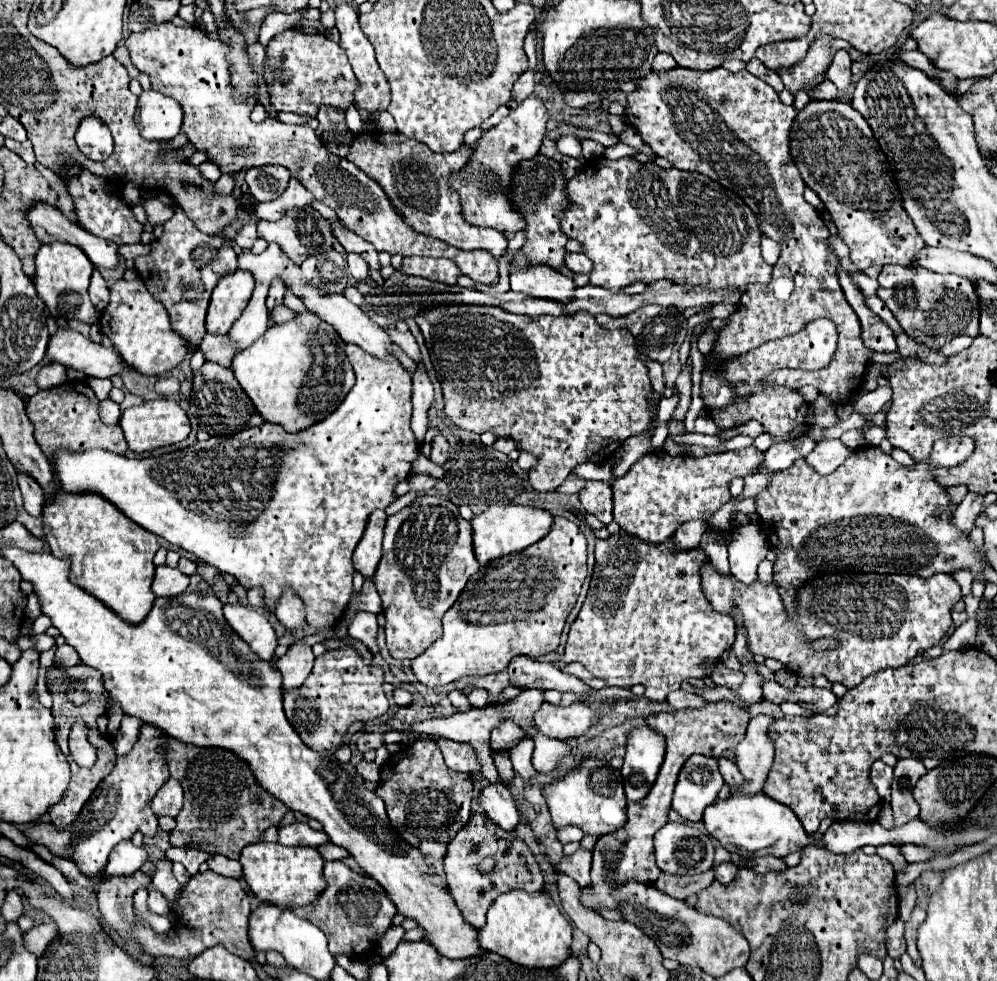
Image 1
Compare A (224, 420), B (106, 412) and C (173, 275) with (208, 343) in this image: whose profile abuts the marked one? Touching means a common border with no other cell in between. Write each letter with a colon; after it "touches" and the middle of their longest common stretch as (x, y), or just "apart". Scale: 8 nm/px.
A: touches (218, 363)
B: apart
C: touches (201, 340)

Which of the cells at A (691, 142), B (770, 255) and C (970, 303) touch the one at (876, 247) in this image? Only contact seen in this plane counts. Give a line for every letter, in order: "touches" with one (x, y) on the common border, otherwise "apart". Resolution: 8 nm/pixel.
A: touches (789, 152)
B: apart
C: touches (896, 264)

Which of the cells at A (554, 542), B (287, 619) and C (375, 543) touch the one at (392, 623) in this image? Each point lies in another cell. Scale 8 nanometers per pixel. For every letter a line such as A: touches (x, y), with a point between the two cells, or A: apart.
A: touches (445, 614)
B: apart
C: touches (382, 547)

